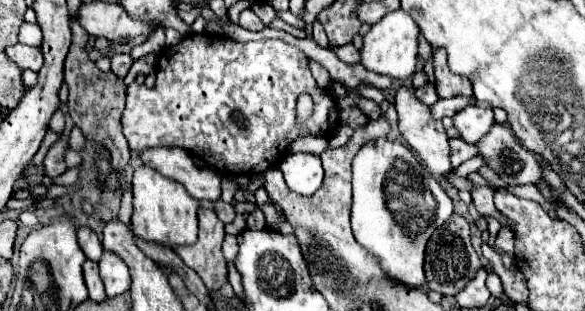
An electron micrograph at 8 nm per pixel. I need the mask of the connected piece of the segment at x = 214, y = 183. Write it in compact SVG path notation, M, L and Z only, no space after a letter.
M180 148L144 150L144 154L140 154L140 158L146 166L152 166L152 168L160 170L164 176L184 184L188 194L194 200L216 202L222 198L222 186L218 180L218 172L194 166L194 162L186 150L180 150Z

